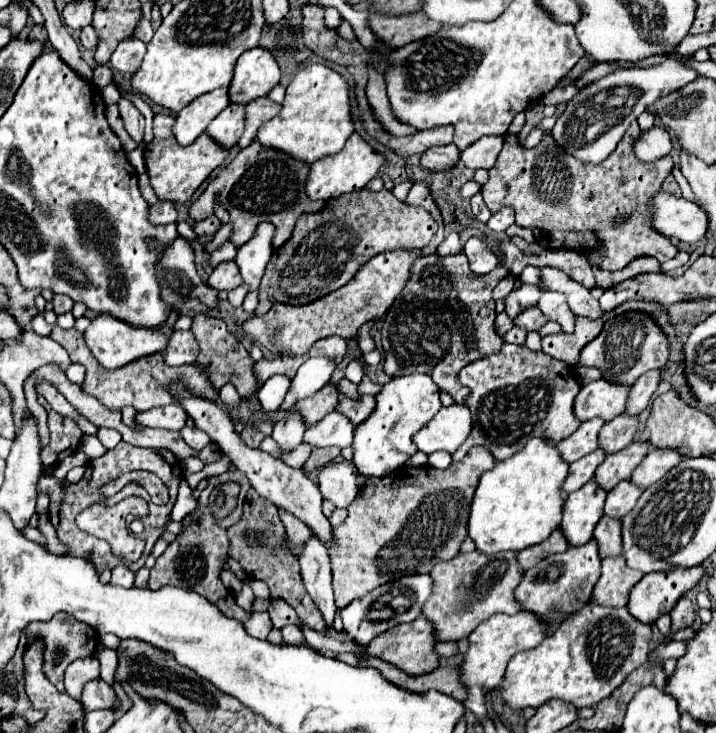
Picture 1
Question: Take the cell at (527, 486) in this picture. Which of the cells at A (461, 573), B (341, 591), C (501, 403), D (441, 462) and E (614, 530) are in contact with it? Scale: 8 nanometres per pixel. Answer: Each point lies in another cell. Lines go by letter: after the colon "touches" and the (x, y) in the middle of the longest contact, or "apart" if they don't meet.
A: touches (495, 552)
B: touches (472, 497)
C: touches (524, 445)
D: apart
E: apart

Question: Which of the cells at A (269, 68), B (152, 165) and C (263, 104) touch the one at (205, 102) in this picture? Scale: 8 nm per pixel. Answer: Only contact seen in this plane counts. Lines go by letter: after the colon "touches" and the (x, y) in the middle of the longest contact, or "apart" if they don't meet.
A: touches (228, 95)
B: touches (174, 136)
C: apart

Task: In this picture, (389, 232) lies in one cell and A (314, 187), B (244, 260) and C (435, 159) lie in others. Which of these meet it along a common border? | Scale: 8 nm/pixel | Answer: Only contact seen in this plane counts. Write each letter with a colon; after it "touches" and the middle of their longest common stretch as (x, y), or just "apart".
A: touches (344, 193)
B: touches (265, 268)
C: apart

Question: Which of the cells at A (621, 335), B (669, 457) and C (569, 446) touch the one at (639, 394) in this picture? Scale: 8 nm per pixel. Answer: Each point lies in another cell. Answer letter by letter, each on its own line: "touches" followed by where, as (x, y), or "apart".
A: touches (642, 375)
B: apart
C: apart

